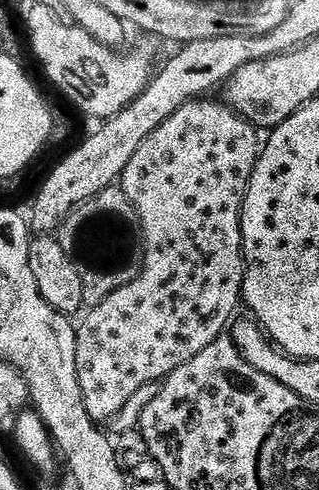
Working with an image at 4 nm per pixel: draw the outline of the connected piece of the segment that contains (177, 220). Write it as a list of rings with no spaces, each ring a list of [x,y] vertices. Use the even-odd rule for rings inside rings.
[[[213,99],[189,101],[183,107],[179,107],[179,111],[175,111],[175,115],[171,115],[171,119],[167,119],[167,123],[159,123],[159,127],[155,127],[155,131],[151,131],[151,135],[147,135],[147,139],[143,139],[139,151],[135,151],[131,163],[127,163],[127,167],[119,178],[119,188],[125,192],[127,199],[131,199],[137,212],[139,237],[143,242],[143,260],[140,262],[139,272],[135,280],[127,283],[122,289],[116,289],[111,295],[107,295],[107,299],[103,299],[101,305],[92,306],[88,310],[89,314],[86,312],[80,318],[82,321],[79,321],[77,325],[75,363],[79,371],[79,387],[83,387],[87,415],[91,415],[91,419],[98,423],[112,422],[118,417],[123,411],[127,399],[131,399],[131,395],[135,395],[135,391],[139,391],[139,387],[157,385],[165,378],[170,377],[179,367],[183,367],[183,363],[195,359],[195,355],[199,355],[199,351],[211,347],[211,343],[222,340],[224,333],[221,332],[224,329],[226,332],[230,328],[235,317],[233,312],[236,311],[237,305],[239,309],[242,304],[241,288],[245,278],[245,254],[241,251],[243,243],[241,216],[243,215],[247,187],[251,183],[251,175],[257,166],[259,156],[257,136],[259,133],[251,122],[233,110],[232,105],[222,103],[220,100],[218,100],[219,102],[209,100]]]

